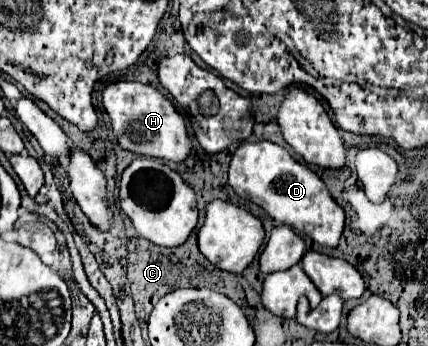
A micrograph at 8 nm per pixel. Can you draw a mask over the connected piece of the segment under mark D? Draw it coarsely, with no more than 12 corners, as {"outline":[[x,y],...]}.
{"outline":[[242,142],[238,196],[336,248],[344,210],[282,146]]}

